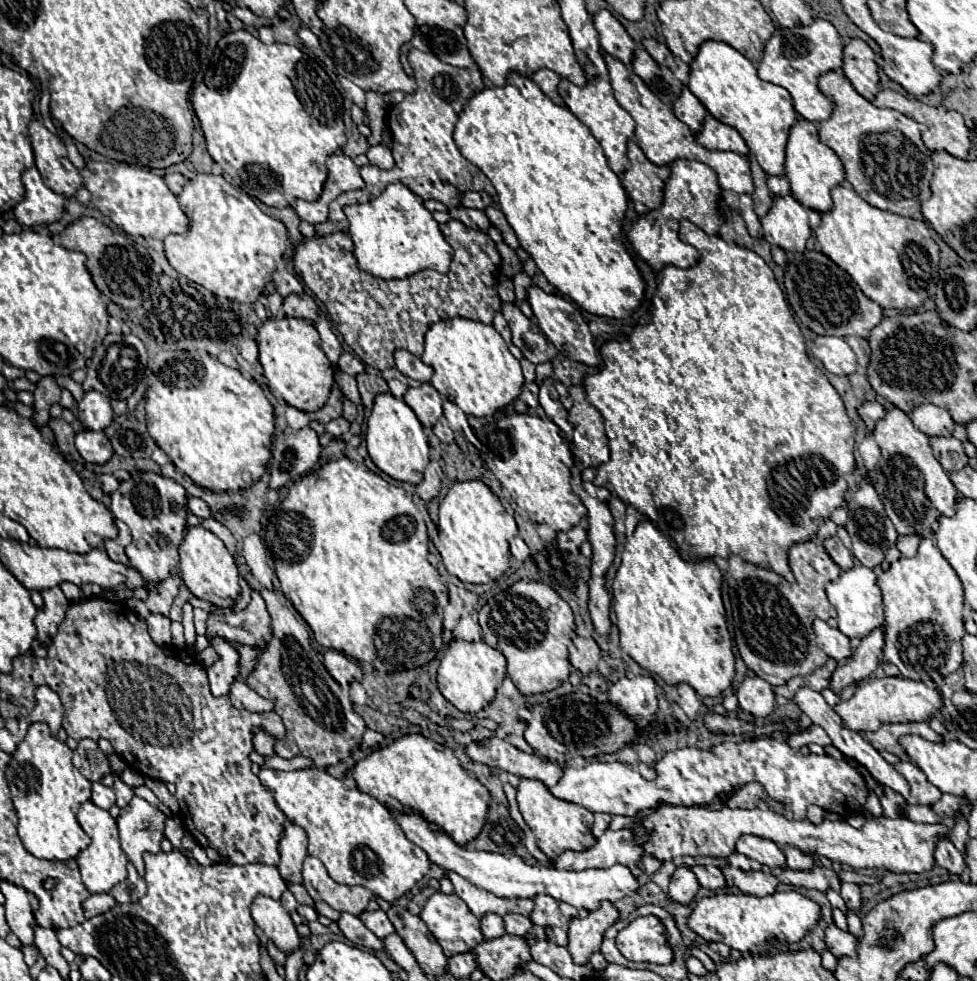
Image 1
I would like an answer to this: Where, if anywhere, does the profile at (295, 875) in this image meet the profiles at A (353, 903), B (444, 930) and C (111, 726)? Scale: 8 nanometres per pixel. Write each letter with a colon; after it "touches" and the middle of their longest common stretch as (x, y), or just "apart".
A: touches (302, 868)
B: apart
C: touches (279, 841)

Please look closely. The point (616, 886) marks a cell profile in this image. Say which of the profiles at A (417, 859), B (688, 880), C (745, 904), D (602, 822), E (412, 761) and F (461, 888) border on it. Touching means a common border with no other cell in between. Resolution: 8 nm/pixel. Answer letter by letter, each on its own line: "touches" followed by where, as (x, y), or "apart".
A: touches (410, 840)
B: apart
C: apart
D: apart
E: touches (432, 822)
F: touches (484, 888)

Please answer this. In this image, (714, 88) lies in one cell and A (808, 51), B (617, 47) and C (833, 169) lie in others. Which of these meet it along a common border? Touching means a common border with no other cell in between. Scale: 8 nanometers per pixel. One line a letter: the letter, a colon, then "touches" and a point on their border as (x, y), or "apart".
A: touches (779, 86)
B: apart
C: touches (786, 145)

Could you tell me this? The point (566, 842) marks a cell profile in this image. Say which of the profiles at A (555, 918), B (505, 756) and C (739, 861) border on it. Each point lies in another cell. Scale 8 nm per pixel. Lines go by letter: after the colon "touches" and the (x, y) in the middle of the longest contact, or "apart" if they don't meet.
A: apart
B: touches (537, 780)
C: apart

